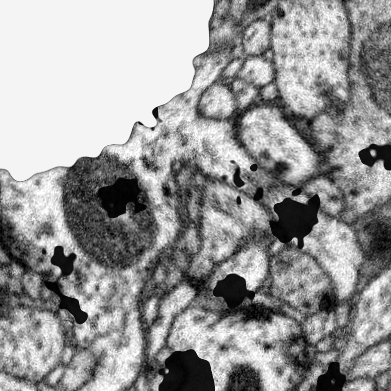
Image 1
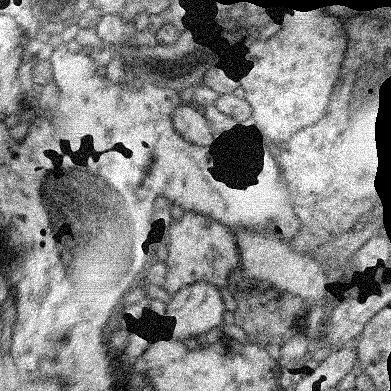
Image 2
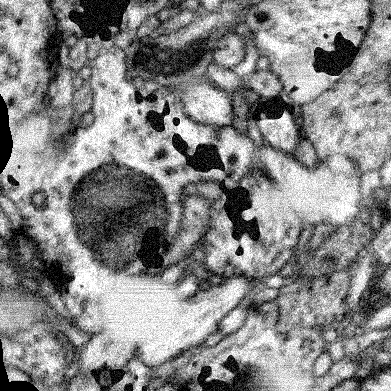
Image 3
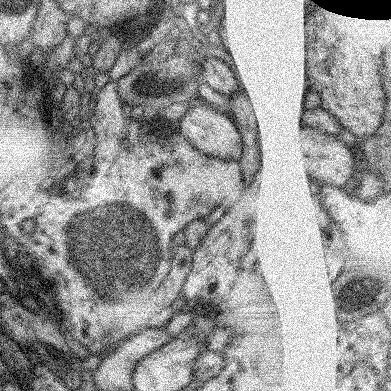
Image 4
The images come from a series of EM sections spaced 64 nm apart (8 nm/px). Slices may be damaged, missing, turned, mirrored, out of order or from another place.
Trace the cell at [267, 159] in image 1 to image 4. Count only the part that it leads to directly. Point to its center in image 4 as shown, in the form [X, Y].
[328, 163]

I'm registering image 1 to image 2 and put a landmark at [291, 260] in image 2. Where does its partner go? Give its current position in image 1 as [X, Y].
[331, 231]

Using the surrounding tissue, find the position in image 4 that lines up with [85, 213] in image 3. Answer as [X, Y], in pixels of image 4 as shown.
[75, 242]

